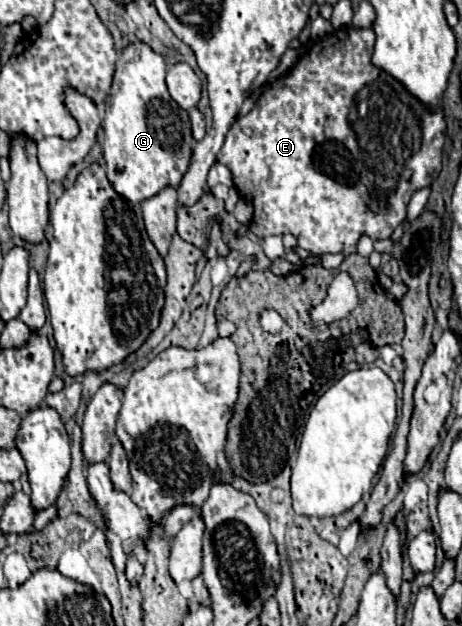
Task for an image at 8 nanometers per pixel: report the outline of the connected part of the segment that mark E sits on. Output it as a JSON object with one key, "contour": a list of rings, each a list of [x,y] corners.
{"contour":[[[346,27],[346,29],[334,31],[332,35],[314,43],[282,79],[272,83],[268,89],[264,89],[248,115],[238,117],[232,123],[232,127],[226,135],[226,141],[218,153],[218,163],[226,165],[232,171],[234,185],[236,185],[238,193],[254,205],[254,217],[252,217],[248,229],[256,237],[292,233],[298,239],[298,245],[314,255],[342,253],[342,251],[356,253],[356,243],[362,233],[366,233],[372,241],[390,239],[392,231],[400,225],[402,219],[406,219],[406,205],[408,205],[412,193],[418,189],[430,187],[432,181],[438,177],[438,173],[442,169],[442,149],[444,149],[444,137],[446,137],[444,109],[424,105],[400,81],[396,81],[386,71],[374,67],[370,61],[372,47],[374,47],[374,31],[372,29]]]}

